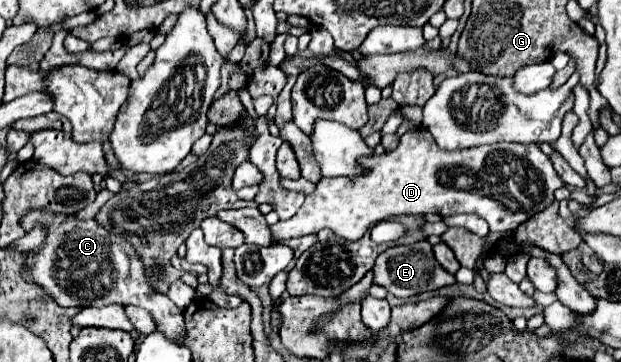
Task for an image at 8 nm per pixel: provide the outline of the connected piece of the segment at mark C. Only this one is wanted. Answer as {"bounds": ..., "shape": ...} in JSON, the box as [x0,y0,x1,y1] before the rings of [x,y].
{"bounds":[21,209,183,341],"shape":[[[31,209],[25,217],[21,217],[21,227],[31,231],[35,225],[43,225],[47,229],[45,241],[27,251],[25,265],[21,275],[27,283],[39,283],[45,293],[59,307],[105,307],[111,303],[121,305],[137,305],[151,311],[157,329],[163,331],[171,341],[183,335],[183,313],[181,309],[163,293],[149,285],[145,265],[137,255],[135,247],[119,235],[109,233],[95,219],[77,219],[75,215],[51,213]]]}

